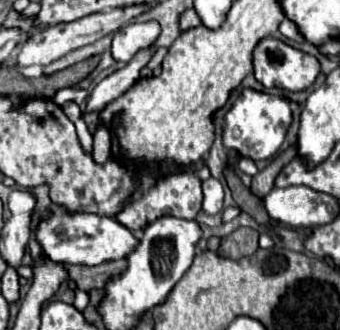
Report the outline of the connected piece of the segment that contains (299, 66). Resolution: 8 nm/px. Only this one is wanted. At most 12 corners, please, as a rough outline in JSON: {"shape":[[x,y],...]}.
{"shape":[[282,40],[254,48],[254,72],[266,88],[300,92],[320,64]]}

